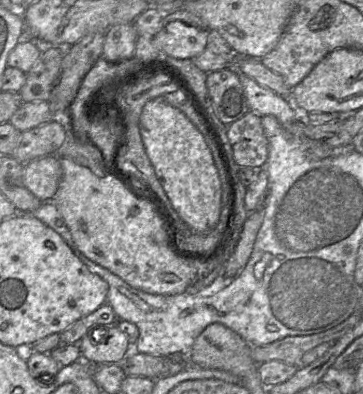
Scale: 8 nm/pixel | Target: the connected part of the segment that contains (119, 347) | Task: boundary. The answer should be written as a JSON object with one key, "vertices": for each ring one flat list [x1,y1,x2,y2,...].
{"vertices":[[117,326,88,333,78,343,81,359,95,364,120,364,125,359,128,345,127,335]]}

